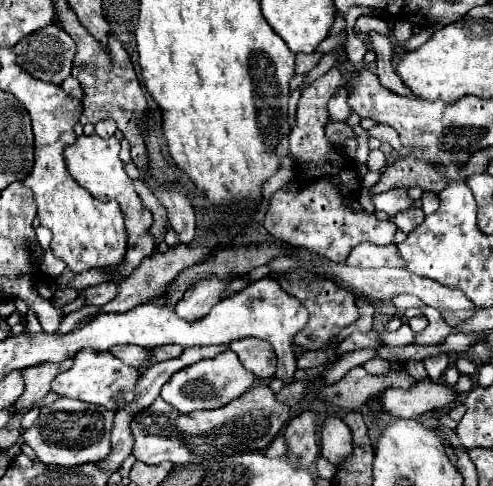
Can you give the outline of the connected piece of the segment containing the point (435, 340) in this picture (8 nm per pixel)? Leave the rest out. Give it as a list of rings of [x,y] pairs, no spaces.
[[[418,304],[418,308],[420,308],[422,314],[430,320],[430,324],[428,324],[422,332],[414,334],[414,344],[418,344],[418,346],[442,344],[454,330],[442,320],[442,316],[440,316],[440,312],[438,312],[436,308],[430,308],[430,306],[426,306],[426,304]]]

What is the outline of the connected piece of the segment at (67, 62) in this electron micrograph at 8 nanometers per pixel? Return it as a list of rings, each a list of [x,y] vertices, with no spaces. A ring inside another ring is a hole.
[[[50,24],[12,46],[18,66],[30,76],[60,86],[72,72],[76,44],[66,30]]]

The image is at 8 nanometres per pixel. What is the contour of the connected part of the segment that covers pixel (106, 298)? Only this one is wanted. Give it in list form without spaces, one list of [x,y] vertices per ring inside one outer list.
[[[102,282],[98,286],[90,286],[84,290],[84,298],[86,304],[94,304],[94,306],[102,306],[106,302],[110,302],[116,296],[116,284],[114,282]]]

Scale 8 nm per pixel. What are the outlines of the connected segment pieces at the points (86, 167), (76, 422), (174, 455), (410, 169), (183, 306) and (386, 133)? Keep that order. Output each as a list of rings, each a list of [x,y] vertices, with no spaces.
[[[98,134],[92,136],[78,136],[74,144],[64,148],[64,160],[66,160],[66,168],[72,174],[72,178],[76,180],[78,186],[82,186],[84,190],[88,190],[96,200],[108,202],[108,200],[116,200],[120,210],[124,212],[126,218],[126,230],[128,232],[138,232],[146,238],[144,242],[144,256],[154,252],[154,238],[150,236],[150,224],[152,224],[152,214],[148,210],[142,208],[142,200],[138,198],[132,180],[128,178],[128,174],[124,172],[124,164],[118,158],[120,152],[120,140],[118,138],[100,138]]]
[[[58,398],[50,406],[40,408],[38,420],[32,428],[24,430],[20,440],[28,444],[40,462],[44,464],[58,464],[58,466],[74,466],[86,462],[104,460],[110,454],[110,430],[112,430],[114,412],[86,404],[72,398]]]
[[[256,386],[218,410],[194,410],[190,414],[180,414],[158,396],[148,408],[134,414],[130,422],[130,432],[134,436],[132,456],[144,464],[160,464],[166,460],[172,464],[204,464],[222,456],[232,456],[234,452],[266,450],[288,420],[290,406],[278,402],[268,386]]]
[[[412,156],[398,160],[396,164],[382,170],[382,180],[370,188],[370,194],[380,194],[390,188],[412,188],[420,186],[422,190],[442,192],[446,188],[446,178],[434,168],[434,164],[426,164],[424,160],[414,160]]]
[[[202,280],[194,288],[190,288],[184,298],[176,304],[176,316],[182,316],[184,320],[202,320],[210,312],[210,308],[220,300],[220,294],[228,288],[232,280]]]
[[[384,124],[374,126],[374,128],[370,130],[370,138],[376,138],[381,142],[389,143],[392,148],[402,154],[402,156],[408,156],[408,154],[410,154],[410,148],[402,146],[398,132],[396,132],[394,128],[390,128],[390,126],[384,126]]]

